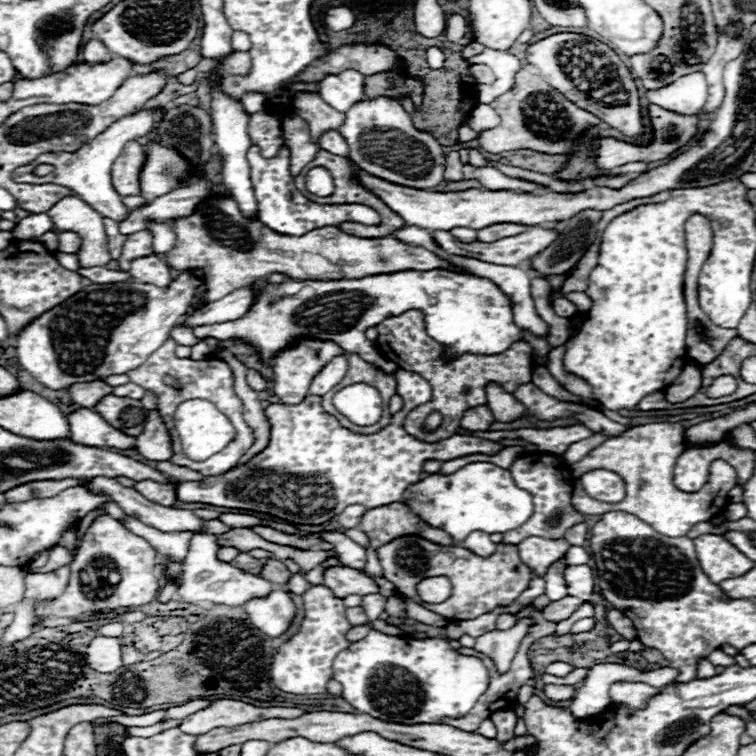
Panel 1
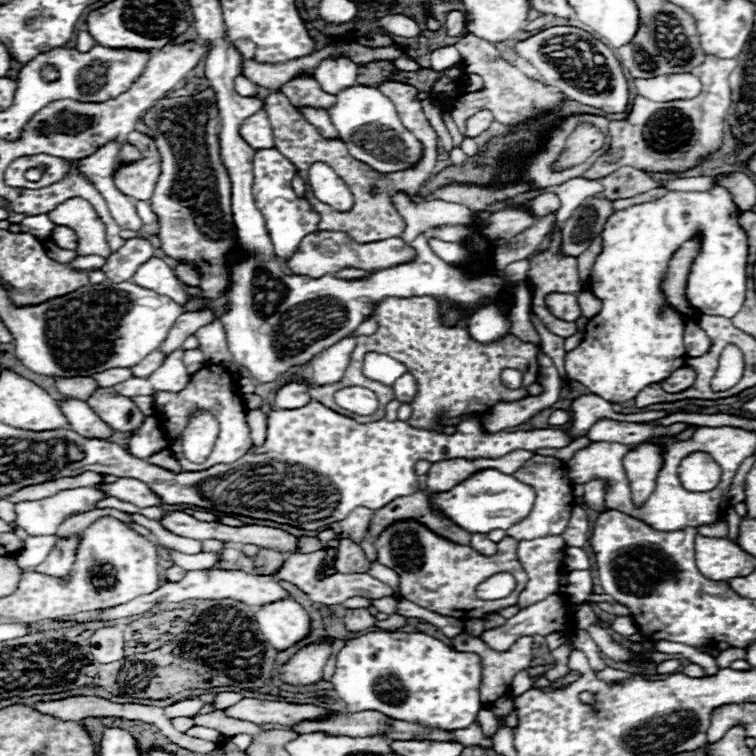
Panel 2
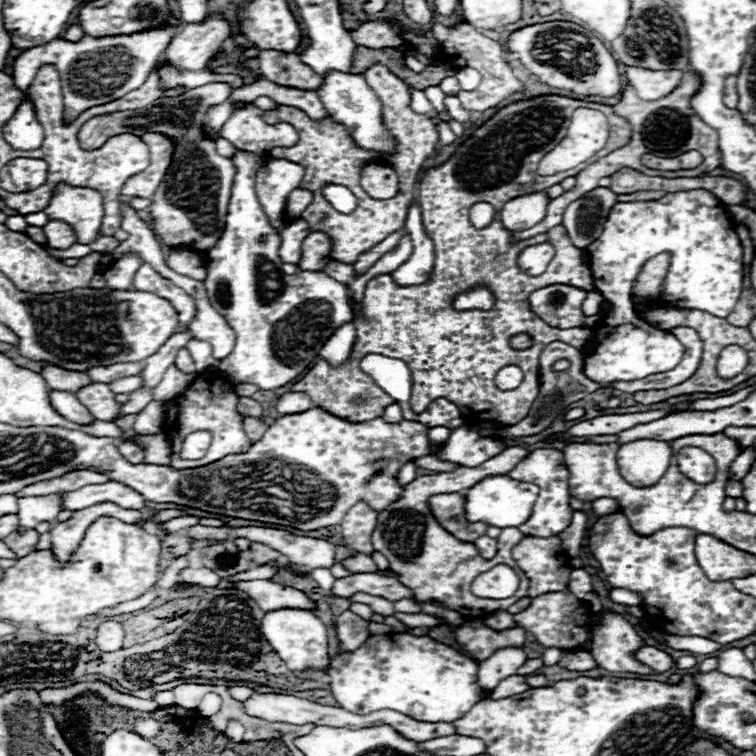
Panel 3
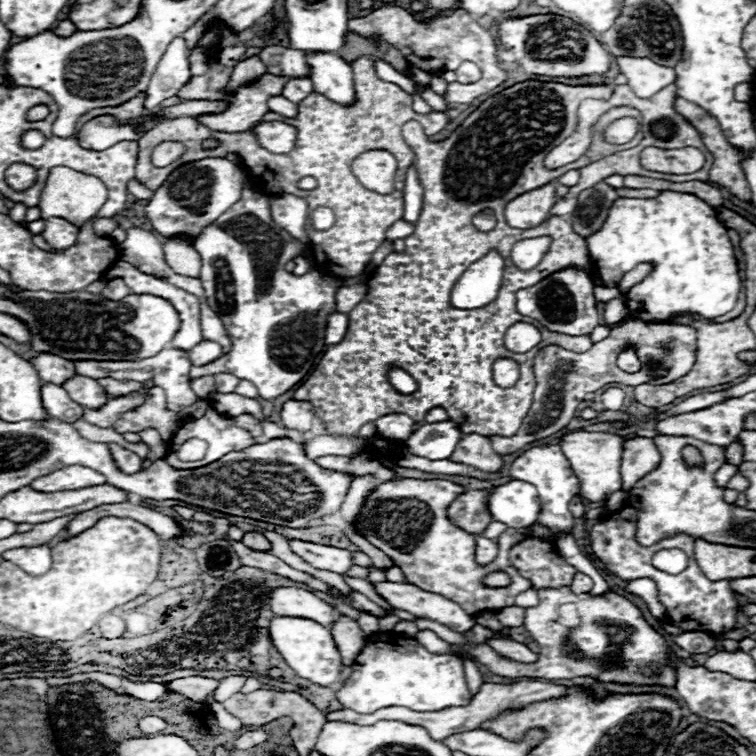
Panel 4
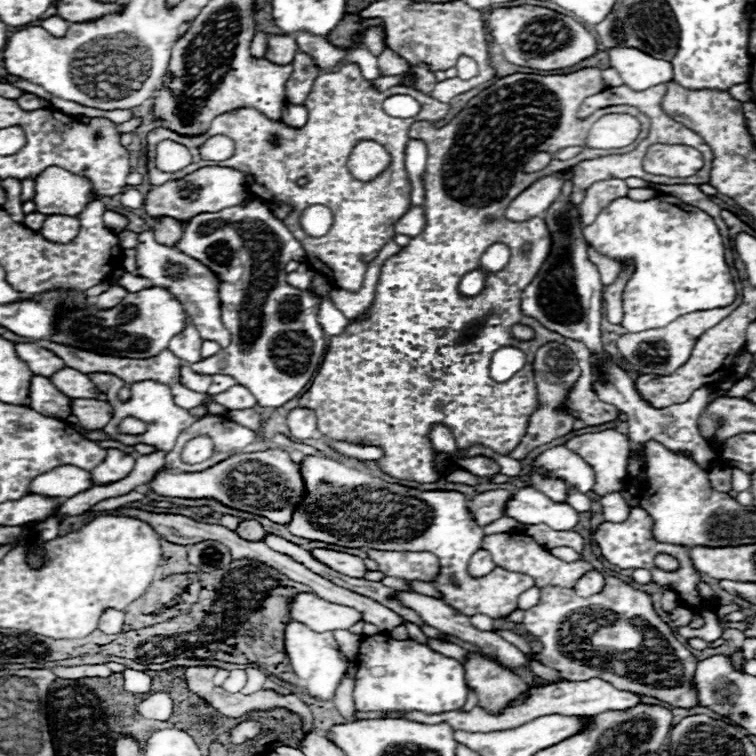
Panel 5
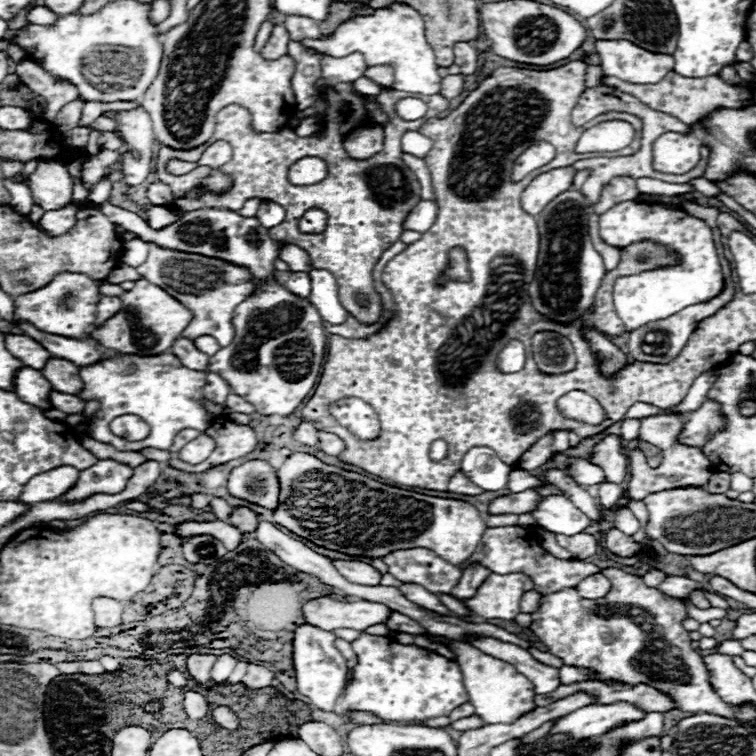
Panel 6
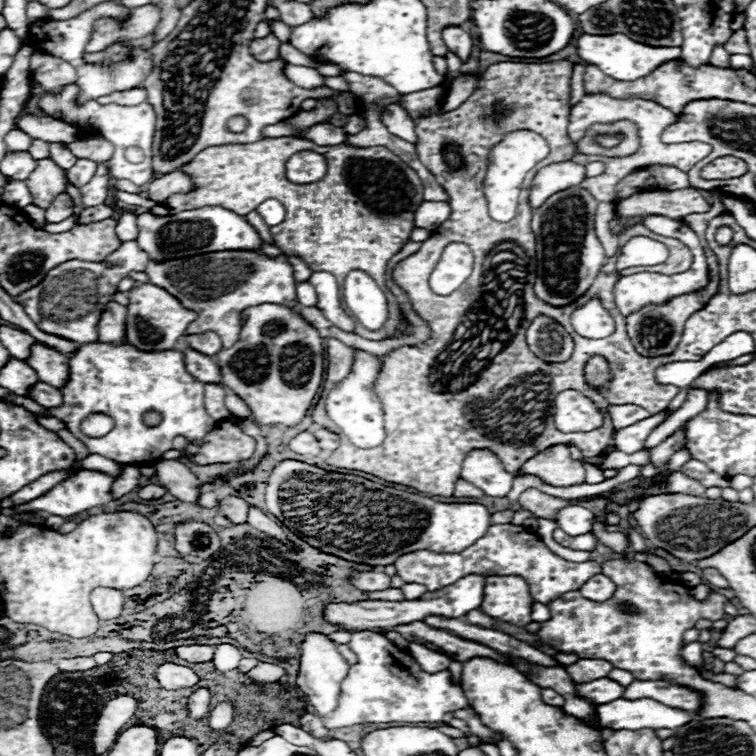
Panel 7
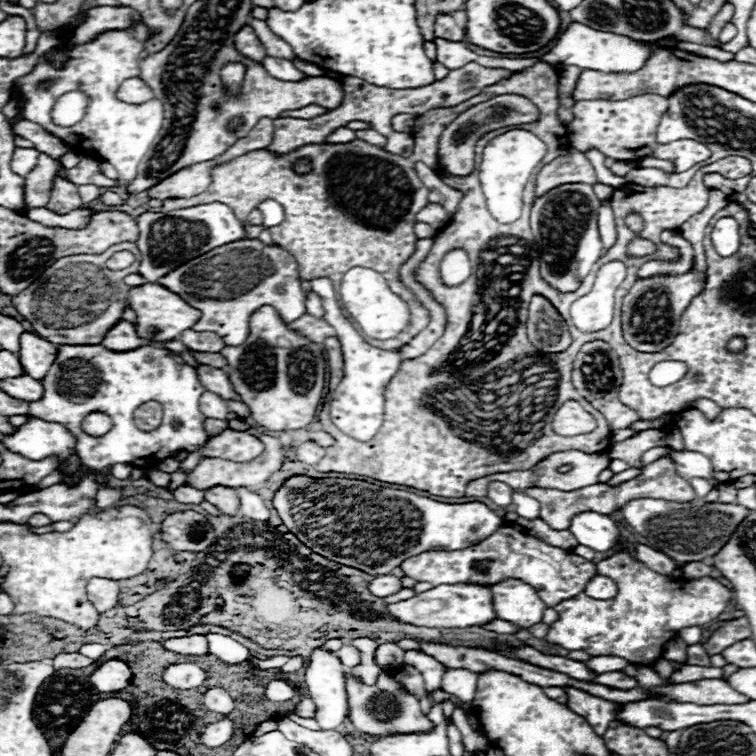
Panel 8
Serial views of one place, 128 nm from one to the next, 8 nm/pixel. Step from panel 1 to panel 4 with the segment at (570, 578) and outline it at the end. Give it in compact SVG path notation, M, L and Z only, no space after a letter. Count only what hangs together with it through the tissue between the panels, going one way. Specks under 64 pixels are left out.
M578 572L576 578L574 578L572 584L570 584L570 590L572 590L574 594L584 594L584 592L590 592L592 586L594 586L592 578L586 576L586 574L582 574L582 572Z

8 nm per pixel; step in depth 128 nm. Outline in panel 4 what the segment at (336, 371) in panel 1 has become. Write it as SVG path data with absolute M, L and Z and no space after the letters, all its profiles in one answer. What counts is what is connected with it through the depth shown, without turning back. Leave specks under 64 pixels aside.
M332 312L332 316L328 316L328 324L326 324L326 344L338 344L344 334L348 330L348 316L340 314L340 312Z

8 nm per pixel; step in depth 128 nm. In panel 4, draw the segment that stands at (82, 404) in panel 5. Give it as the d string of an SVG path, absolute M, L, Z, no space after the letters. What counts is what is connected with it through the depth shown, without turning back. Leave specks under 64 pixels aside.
M136 394L136 396L124 396L124 398L112 398L108 400L102 408L84 408L84 420L88 424L100 426L100 428L110 428L124 412L132 410L134 406L142 404L144 396Z

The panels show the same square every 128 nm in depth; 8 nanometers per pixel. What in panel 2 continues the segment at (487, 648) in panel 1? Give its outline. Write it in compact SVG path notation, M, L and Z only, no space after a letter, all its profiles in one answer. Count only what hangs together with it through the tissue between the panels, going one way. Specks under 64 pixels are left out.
M552 594L538 604L522 608L516 616L508 618L504 626L484 631L482 641L498 652L505 652L522 636L548 636L572 626L570 610L564 596Z

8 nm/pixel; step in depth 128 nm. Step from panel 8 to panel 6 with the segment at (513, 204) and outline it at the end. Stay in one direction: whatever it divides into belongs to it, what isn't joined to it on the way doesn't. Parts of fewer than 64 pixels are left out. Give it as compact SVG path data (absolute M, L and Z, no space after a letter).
M538 140L538 142L532 142L514 162L514 168L512 168L512 180L518 182L522 180L526 174L530 174L532 170L548 164L550 160L554 160L556 152L554 152L554 146L544 142L544 140Z

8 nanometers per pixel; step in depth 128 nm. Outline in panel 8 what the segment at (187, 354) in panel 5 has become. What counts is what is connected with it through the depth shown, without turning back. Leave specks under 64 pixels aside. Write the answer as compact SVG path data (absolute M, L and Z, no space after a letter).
M200 364L200 368L196 368L196 372L198 372L198 378L208 392L214 392L214 394L222 396L226 402L228 400L238 400L238 394L232 388L232 382L228 382L228 376L226 376L224 370Z

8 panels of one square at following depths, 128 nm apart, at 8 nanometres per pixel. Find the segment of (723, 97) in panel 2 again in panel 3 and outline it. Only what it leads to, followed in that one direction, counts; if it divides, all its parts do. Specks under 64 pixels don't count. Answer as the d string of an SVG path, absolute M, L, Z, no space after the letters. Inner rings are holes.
M684 72L682 76L682 82L670 92L670 96L664 96L660 100L642 100L636 96L634 88L630 84L624 86L624 90L620 92L620 98L618 102L614 104L614 112L618 116L624 116L630 120L632 128L634 128L634 138L630 140L630 144L614 150L612 154L600 158L598 162L590 164L588 168L584 168L580 174L576 174L576 186L568 192L564 192L564 196L558 196L556 200L552 200L548 204L548 210L546 210L546 216L540 224L536 224L534 228L528 228L528 230L522 230L522 232L516 232L514 236L516 238L532 238L536 234L544 234L548 232L550 228L558 226L562 222L562 216L564 216L564 210L570 202L578 200L580 196L584 196L584 192L590 192L598 186L598 180L604 178L604 176L612 176L614 172L622 170L622 168L632 168L632 170L638 170L642 174L650 174L652 170L650 168L644 168L644 164L640 162L642 154L654 154L654 156L662 156L662 158L672 158L672 156L678 156L678 154L684 154L688 150L698 150L702 156L704 156L704 162L694 168L694 170L678 170L678 172L658 172L660 176L664 178L686 178L686 176L700 176L700 174L706 174L706 172L712 172L714 168L720 166L720 160L722 160L722 154L718 150L718 134L700 120L700 116L696 116L696 112L690 108L690 98L692 94L696 92L698 88L698 78L692 74L692 72ZM736 76L726 78L726 90L724 90L724 100L728 108L736 108L738 104L738 90L736 90Z

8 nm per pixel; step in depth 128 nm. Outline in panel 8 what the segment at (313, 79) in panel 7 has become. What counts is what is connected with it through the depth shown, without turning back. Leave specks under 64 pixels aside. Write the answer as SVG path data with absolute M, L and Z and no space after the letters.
M266 56L262 60L262 66L270 75L280 80L298 81L300 78L304 78L304 74L300 70L296 70L290 60L276 60L274 56Z

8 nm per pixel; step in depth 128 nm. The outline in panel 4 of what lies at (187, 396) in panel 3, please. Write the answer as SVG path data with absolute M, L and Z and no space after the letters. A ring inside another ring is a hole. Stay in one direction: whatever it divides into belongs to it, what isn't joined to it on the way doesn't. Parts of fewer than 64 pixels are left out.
M208 408L208 412L192 422L184 422L180 426L180 430L176 432L176 436L172 438L172 442L168 444L168 456L166 462L176 468L176 470L186 470L186 468L200 468L206 464L212 464L216 460L220 460L224 454L232 452L232 450L244 450L248 446L254 444L254 438L250 432L238 428L232 418L218 414L214 408ZM190 438L202 438L208 442L208 452L206 458L200 462L180 462L176 452L180 448L180 444L184 444Z

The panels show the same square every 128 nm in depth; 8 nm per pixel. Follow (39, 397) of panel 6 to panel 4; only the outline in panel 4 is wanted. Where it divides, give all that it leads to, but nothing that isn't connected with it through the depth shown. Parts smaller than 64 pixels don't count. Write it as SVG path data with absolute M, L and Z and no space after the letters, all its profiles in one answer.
M42 384L42 406L48 416L58 418L62 422L76 422L84 414L84 406L70 400L68 392L58 384Z

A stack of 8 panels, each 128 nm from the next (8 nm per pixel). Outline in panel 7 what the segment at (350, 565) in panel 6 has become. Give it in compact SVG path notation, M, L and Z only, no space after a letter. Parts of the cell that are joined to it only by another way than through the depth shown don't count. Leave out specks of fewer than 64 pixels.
M360 572L352 576L352 584L364 592L378 592L390 588L390 576L384 572Z

